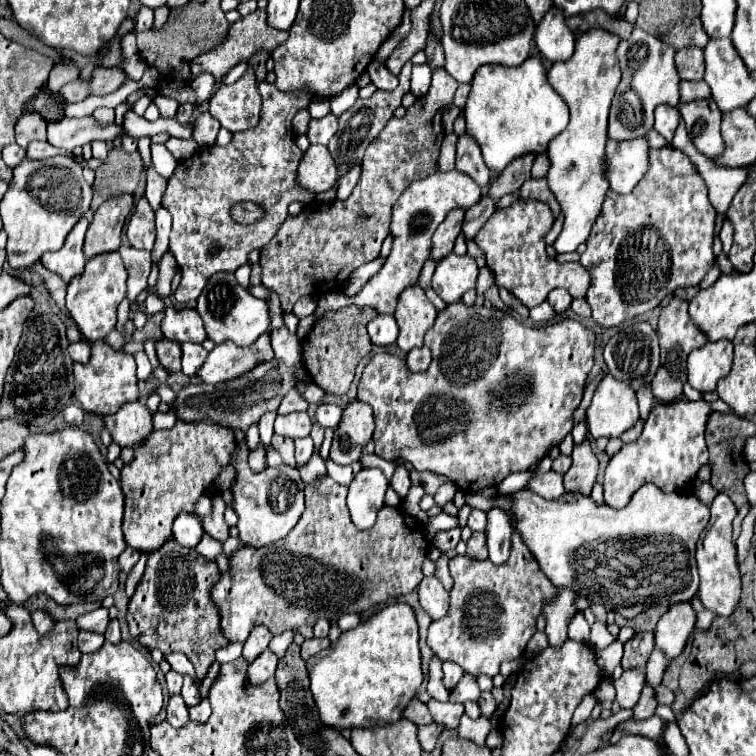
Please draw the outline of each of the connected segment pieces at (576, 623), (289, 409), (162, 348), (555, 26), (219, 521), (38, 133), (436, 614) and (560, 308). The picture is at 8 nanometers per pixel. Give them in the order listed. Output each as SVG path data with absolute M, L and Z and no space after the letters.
M576 614L576 616L572 618L570 628L568 628L568 638L570 638L570 640L576 640L576 642L580 642L580 644L588 644L588 640L590 640L590 626L588 626L588 622L584 620L582 614Z
M290 390L284 396L284 400L282 400L280 408L278 408L278 414L280 416L286 416L286 414L292 414L292 412L306 412L306 410L308 410L306 400L298 394L298 390Z
M172 340L156 342L156 356L160 360L160 366L164 366L168 372L180 370L180 344Z
M550 8L550 12L536 26L536 48L546 62L562 62L568 60L574 52L574 34L564 24L564 16L558 8Z
M218 494L218 496L214 498L212 514L202 520L204 532L210 534L214 540L218 540L218 542L222 542L222 544L230 538L230 534L228 534L228 524L224 522L224 508L226 508L226 504L224 504L222 496Z
M22 114L16 122L16 144L26 148L34 140L46 140L46 122L36 114Z
M434 576L424 578L418 584L416 592L418 592L420 606L424 608L424 612L428 612L432 620L440 620L448 612L448 592L442 588L442 584Z
M554 288L554 290L548 294L548 302L550 302L550 306L552 306L558 314L562 314L562 312L566 312L566 310L570 308L572 296L570 296L564 288Z

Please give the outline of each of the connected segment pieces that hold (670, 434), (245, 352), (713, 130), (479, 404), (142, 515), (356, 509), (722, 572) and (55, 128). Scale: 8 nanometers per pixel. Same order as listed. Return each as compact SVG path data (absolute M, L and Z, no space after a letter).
M674 402L668 406L656 404L642 428L642 434L632 444L624 444L606 466L604 502L612 508L624 508L632 494L644 484L656 484L662 492L690 490L690 480L708 464L704 428L710 414L708 402Z
M270 330L262 334L250 348L238 348L232 342L218 344L208 354L196 378L206 384L220 384L222 380L242 376L244 372L252 370L258 362L266 362L266 360L272 360Z
M694 100L690 104L682 104L680 116L684 118L688 136L698 152L708 158L724 152L724 142L720 136L722 114L712 100Z
M456 302L456 304L448 304L446 310L436 316L434 326L426 332L424 344L432 350L432 362L426 372L414 374L406 368L404 360L400 360L392 354L386 354L386 352L376 354L362 372L362 378L358 384L358 400L362 400L364 404L370 404L374 410L376 430L374 430L372 440L376 444L376 450L374 450L376 456L380 456L384 460L394 460L394 458L408 460L414 466L414 470L420 470L420 472L428 470L434 474L442 474L464 492L480 492L488 486L498 486L512 472L526 470L530 464L534 464L538 458L544 456L548 446L560 444L566 438L566 434L572 430L572 414L582 400L584 382L594 364L594 332L590 328L586 328L584 324L566 318L556 324L526 326L502 310L484 308L484 306L464 306L462 302Z
M176 420L174 428L154 430L142 444L134 446L132 462L120 470L124 492L122 532L126 546L138 548L144 554L162 548L170 538L176 516L182 512L194 514L198 498L214 486L218 474L230 464L234 450L234 432L212 420Z
M378 468L360 470L356 478L350 482L348 508L350 508L352 522L360 530L374 526L376 512L384 506L386 490L388 490L388 480Z
M718 494L710 506L712 518L702 532L696 548L696 564L700 574L700 586L698 586L698 598L704 604L706 610L710 610L716 616L728 618L738 602L740 602L740 570L736 566L736 548L732 544L732 520L736 516L736 506L726 494Z
M92 116L88 118L62 118L58 122L48 124L48 142L54 148L74 150L76 146L84 146L92 140L112 142L114 136L120 134L116 124L100 128Z

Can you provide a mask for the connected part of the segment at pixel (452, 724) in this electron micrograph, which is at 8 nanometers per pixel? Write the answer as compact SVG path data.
M430 700L426 706L428 706L428 710L430 710L430 714L432 714L432 718L434 718L436 724L446 726L448 730L456 730L458 728L460 716L464 714L464 706L462 704Z

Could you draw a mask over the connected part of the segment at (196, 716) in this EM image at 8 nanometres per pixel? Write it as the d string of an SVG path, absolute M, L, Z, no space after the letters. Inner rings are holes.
M202 700L196 708L190 708L190 720L202 724L208 718L210 718L210 704L208 704L208 700Z

